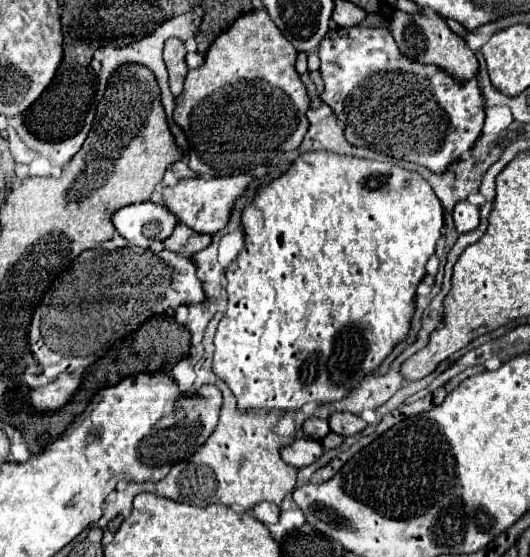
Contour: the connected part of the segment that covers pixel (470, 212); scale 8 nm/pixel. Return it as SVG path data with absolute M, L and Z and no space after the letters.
M462 200L454 206L454 224L460 234L472 232L474 228L478 228L478 220L480 220L478 206L470 204L468 200Z

